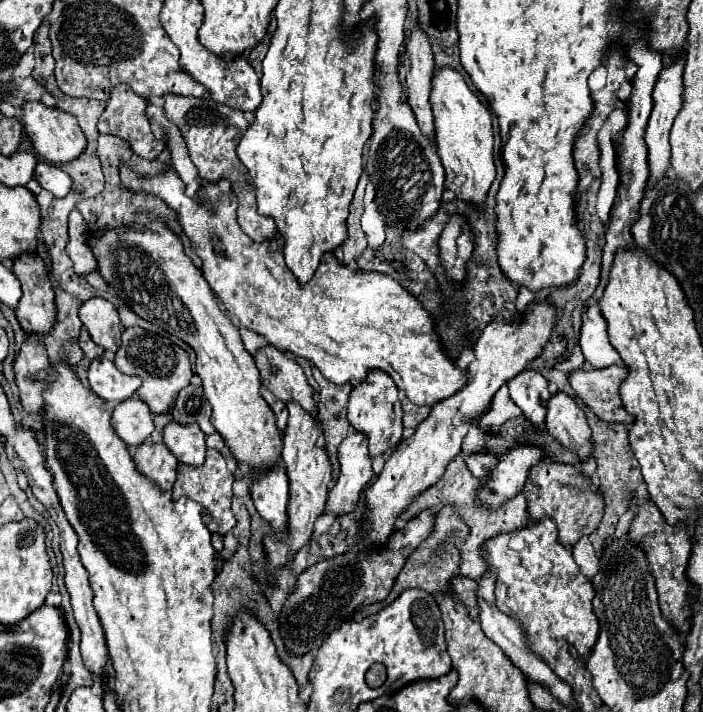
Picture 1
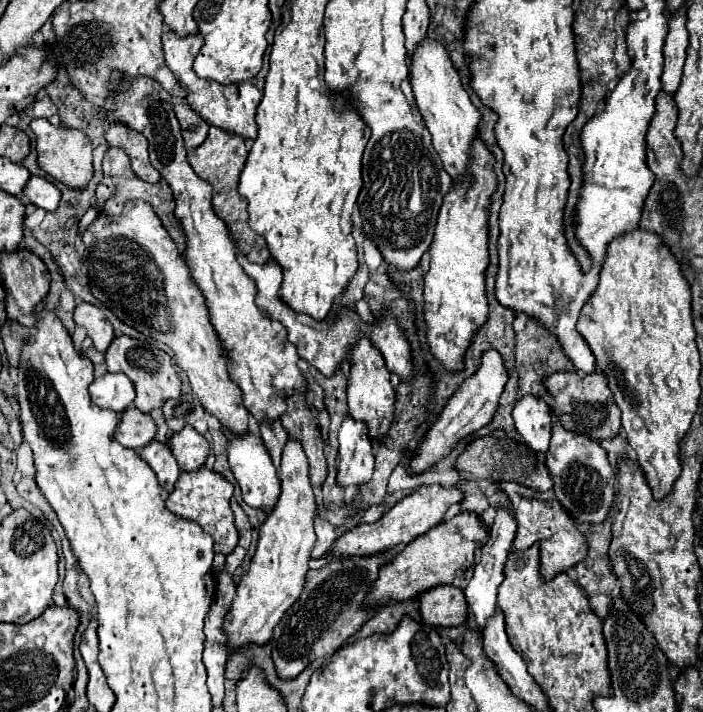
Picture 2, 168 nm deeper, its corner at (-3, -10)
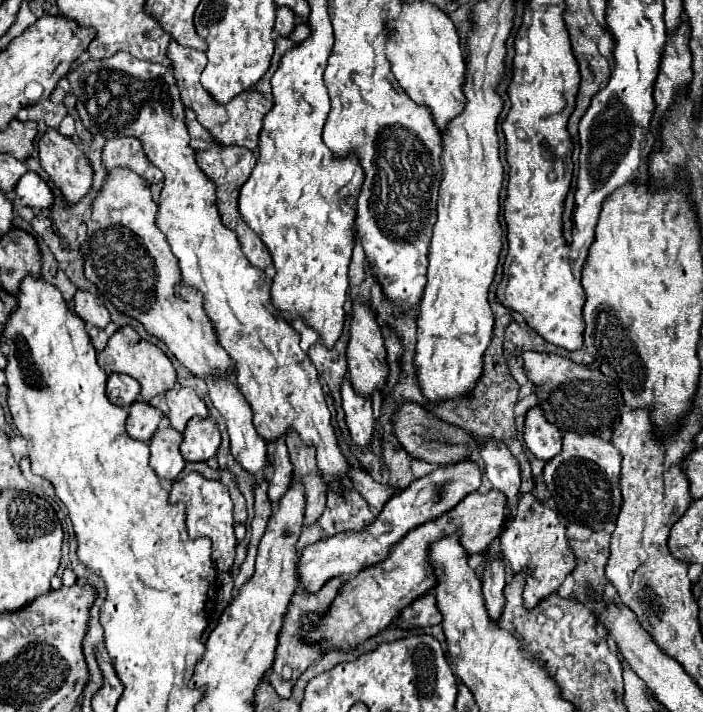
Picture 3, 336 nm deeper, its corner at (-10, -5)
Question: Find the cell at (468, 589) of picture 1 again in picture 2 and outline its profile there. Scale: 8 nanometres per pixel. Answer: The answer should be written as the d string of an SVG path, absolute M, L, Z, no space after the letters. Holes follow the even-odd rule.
M437 586L421 596L419 612L429 626L461 626L467 618L467 602L459 588Z

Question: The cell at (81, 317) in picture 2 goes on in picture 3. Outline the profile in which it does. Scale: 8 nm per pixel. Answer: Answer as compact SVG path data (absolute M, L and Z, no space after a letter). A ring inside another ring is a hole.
M76 291L74 311L78 313L78 317L84 323L90 323L98 329L106 329L106 325L112 321L108 309L104 307L104 303L96 295L92 295L90 291Z

